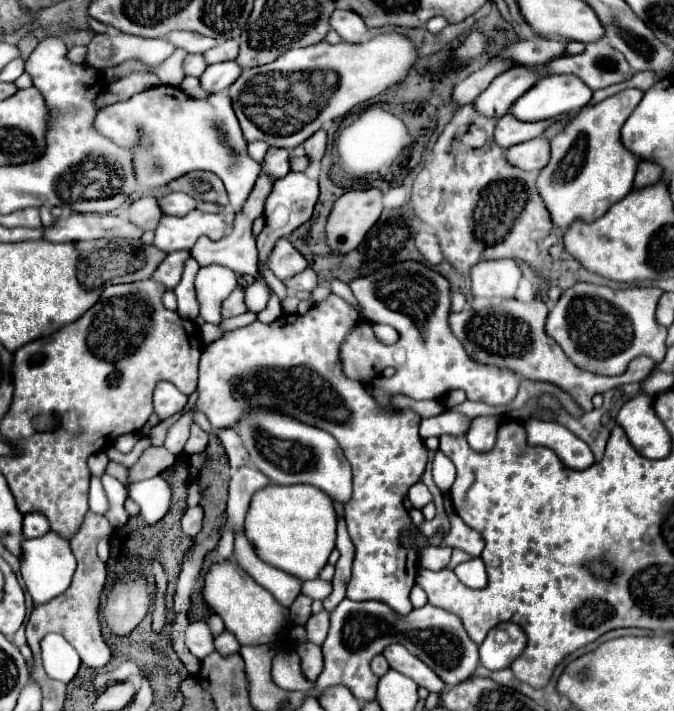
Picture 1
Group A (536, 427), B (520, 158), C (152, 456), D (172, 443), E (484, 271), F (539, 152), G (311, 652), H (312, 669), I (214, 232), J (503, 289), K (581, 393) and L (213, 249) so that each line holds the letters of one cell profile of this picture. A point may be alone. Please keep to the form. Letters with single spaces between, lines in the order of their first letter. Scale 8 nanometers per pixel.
A
B F
C
D
E J
G H
I
K
L

